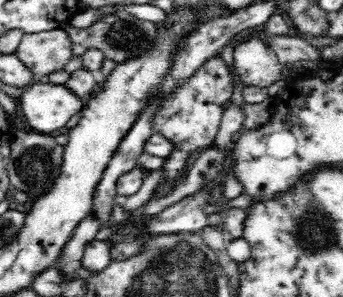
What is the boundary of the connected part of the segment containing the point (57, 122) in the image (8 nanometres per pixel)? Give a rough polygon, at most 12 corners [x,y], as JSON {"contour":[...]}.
{"contour":[[65,84],[29,86],[17,100],[30,129],[49,134],[84,108]]}

